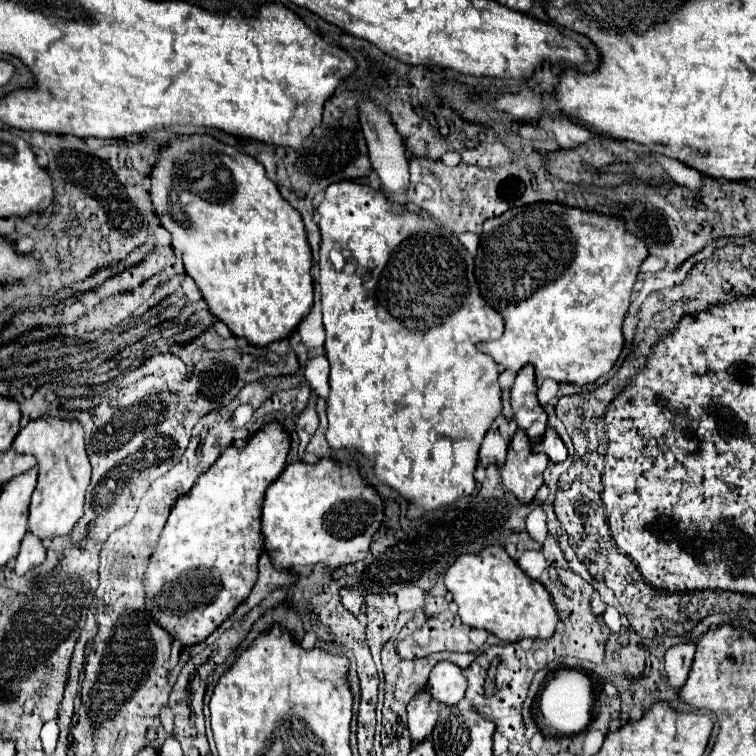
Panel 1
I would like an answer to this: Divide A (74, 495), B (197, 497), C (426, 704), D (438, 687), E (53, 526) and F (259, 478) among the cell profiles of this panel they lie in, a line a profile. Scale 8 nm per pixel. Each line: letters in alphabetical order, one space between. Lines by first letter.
A E
B F
C
D

